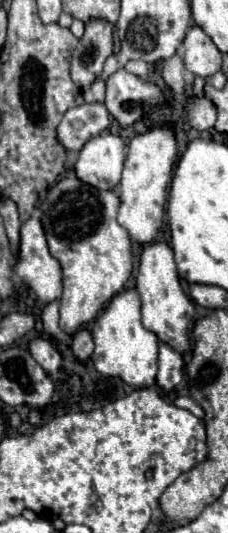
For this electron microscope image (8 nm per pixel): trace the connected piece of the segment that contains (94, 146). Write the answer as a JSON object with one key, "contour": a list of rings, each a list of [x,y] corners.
{"contour":[[[115,134],[91,138],[79,152],[75,162],[77,178],[99,190],[115,190],[121,180],[125,162],[123,140]]]}

